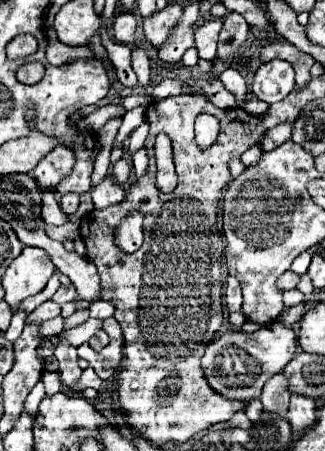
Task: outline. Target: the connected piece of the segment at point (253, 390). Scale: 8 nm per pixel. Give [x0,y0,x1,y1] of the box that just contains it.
[202,322,298,400]

